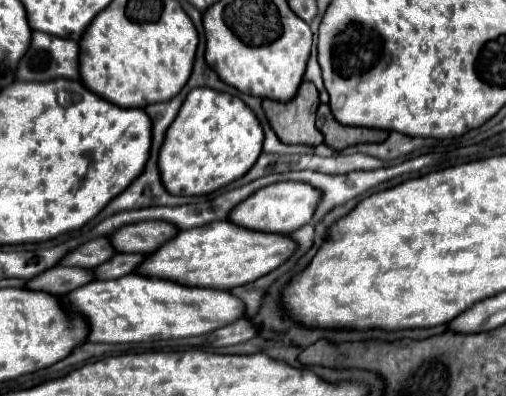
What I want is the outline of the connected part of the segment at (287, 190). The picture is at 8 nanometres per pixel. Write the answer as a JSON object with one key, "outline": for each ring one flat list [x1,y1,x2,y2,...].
{"outline":[[284,180,284,182,276,182,270,184,258,192,254,192,250,198,246,198,244,202,238,204,238,208,230,214,228,220,246,226,246,228,254,228,254,230,262,230,262,232,282,232,282,234,290,234,306,224,310,224,318,204,320,204,322,192,314,186,308,186,306,182,298,182,298,180]]}

